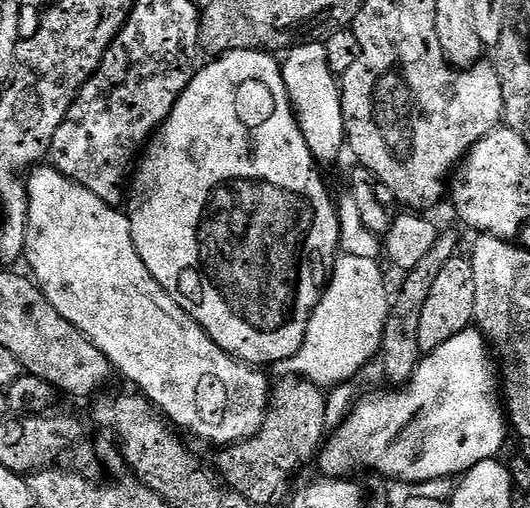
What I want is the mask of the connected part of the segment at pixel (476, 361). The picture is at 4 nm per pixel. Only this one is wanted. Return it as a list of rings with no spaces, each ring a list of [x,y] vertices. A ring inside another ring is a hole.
[[[471,327],[460,331],[452,339],[448,339],[443,345],[437,345],[433,351],[425,354],[418,364],[418,369],[411,375],[411,379],[405,385],[395,388],[394,393],[374,393],[371,397],[366,397],[346,418],[342,421],[342,426],[338,430],[329,434],[328,440],[323,444],[317,458],[316,465],[323,469],[325,476],[330,479],[346,479],[357,469],[375,469],[378,473],[383,473],[386,477],[395,477],[398,481],[405,483],[417,483],[419,481],[440,481],[443,479],[454,479],[459,475],[469,472],[470,468],[480,463],[482,460],[497,458],[502,444],[506,441],[506,429],[508,433],[508,417],[504,412],[504,401],[501,396],[496,395],[496,365],[492,360],[491,350],[488,342],[477,328]]]

